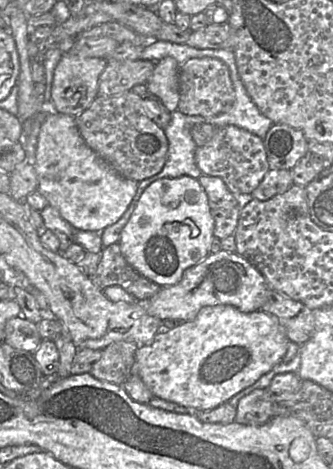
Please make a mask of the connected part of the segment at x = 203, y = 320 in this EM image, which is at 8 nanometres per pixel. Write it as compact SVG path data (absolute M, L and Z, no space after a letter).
M226 304L207 306L194 319L178 323L171 330L160 331L150 343L138 347L135 372L154 397L174 402L191 411L211 410L228 402L282 362L289 341L282 326L266 312L244 313Z

